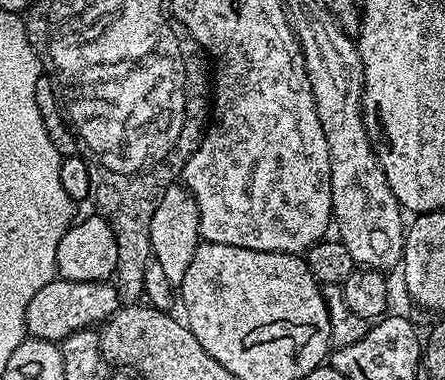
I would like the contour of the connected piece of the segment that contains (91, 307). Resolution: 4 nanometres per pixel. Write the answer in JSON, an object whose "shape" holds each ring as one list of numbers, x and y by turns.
{"shape":[[56,277,33,300,25,312,27,333,32,338,46,342,60,343,65,336,78,330,90,330,98,327,119,311,119,289,110,281,105,282,70,282]]}

